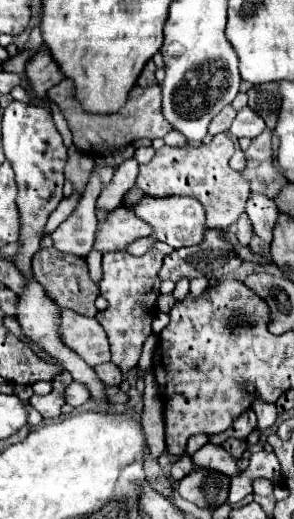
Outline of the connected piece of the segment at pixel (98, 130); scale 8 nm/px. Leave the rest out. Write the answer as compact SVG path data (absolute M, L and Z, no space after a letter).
M62 80L58 86L54 86L50 92L48 92L50 100L62 110L66 122L68 122L68 128L72 132L72 138L74 138L74 144L88 152L90 156L96 156L96 154L102 154L106 152L108 148L114 148L114 146L124 146L124 144L130 144L138 138L164 138L172 128L170 124L166 124L166 118L162 116L162 108L160 108L160 102L162 102L162 96L160 96L160 88L158 86L148 86L148 88L140 88L140 86L134 86L128 94L128 102L122 106L120 112L116 114L110 114L110 116L100 116L100 114L88 114L82 110L82 106L78 104L78 100L74 98L74 84L72 80Z

